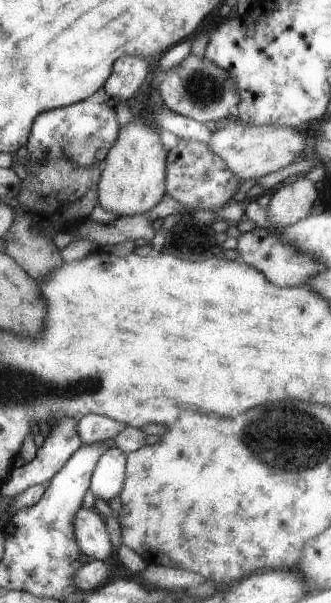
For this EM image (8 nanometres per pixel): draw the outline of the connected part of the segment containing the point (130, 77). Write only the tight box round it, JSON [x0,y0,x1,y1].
[104,54,151,102]

